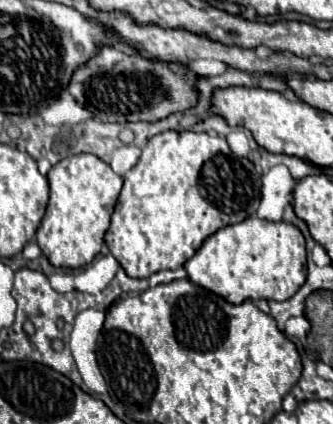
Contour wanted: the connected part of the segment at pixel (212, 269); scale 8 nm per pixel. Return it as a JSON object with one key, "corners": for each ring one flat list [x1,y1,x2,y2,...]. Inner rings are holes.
{"corners":[[247,217,245,221,227,225,207,237,197,253,185,263,185,269,191,283,205,287,235,305,247,299,285,301,293,297,307,279,305,237,291,223]]}

